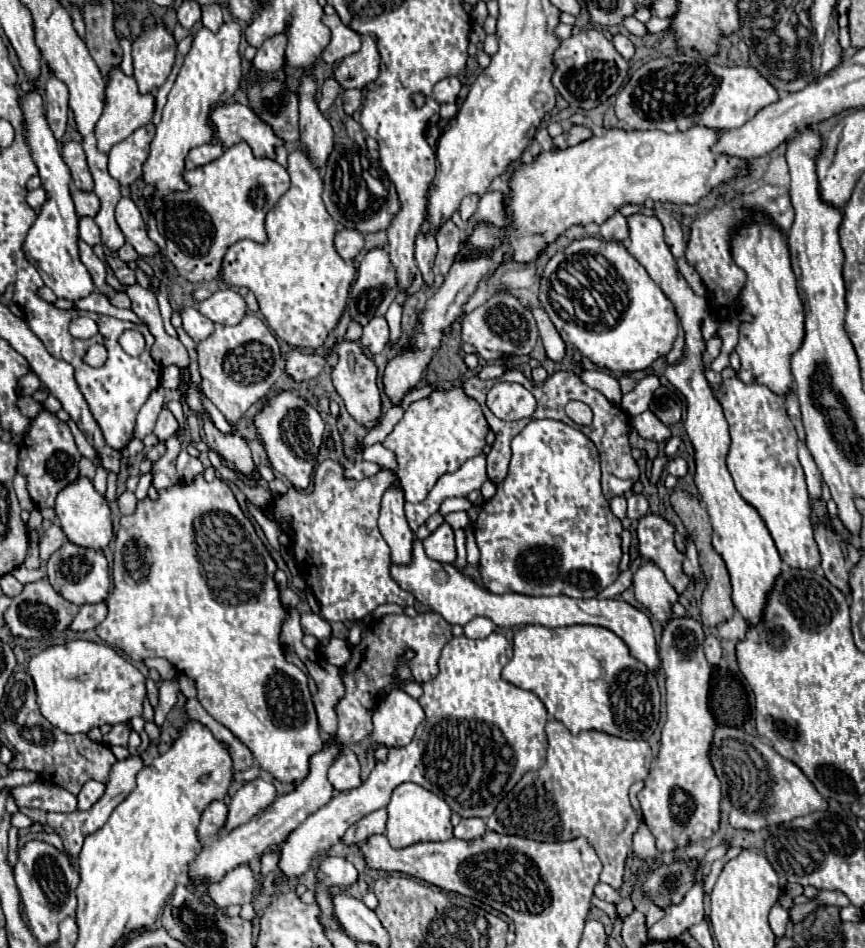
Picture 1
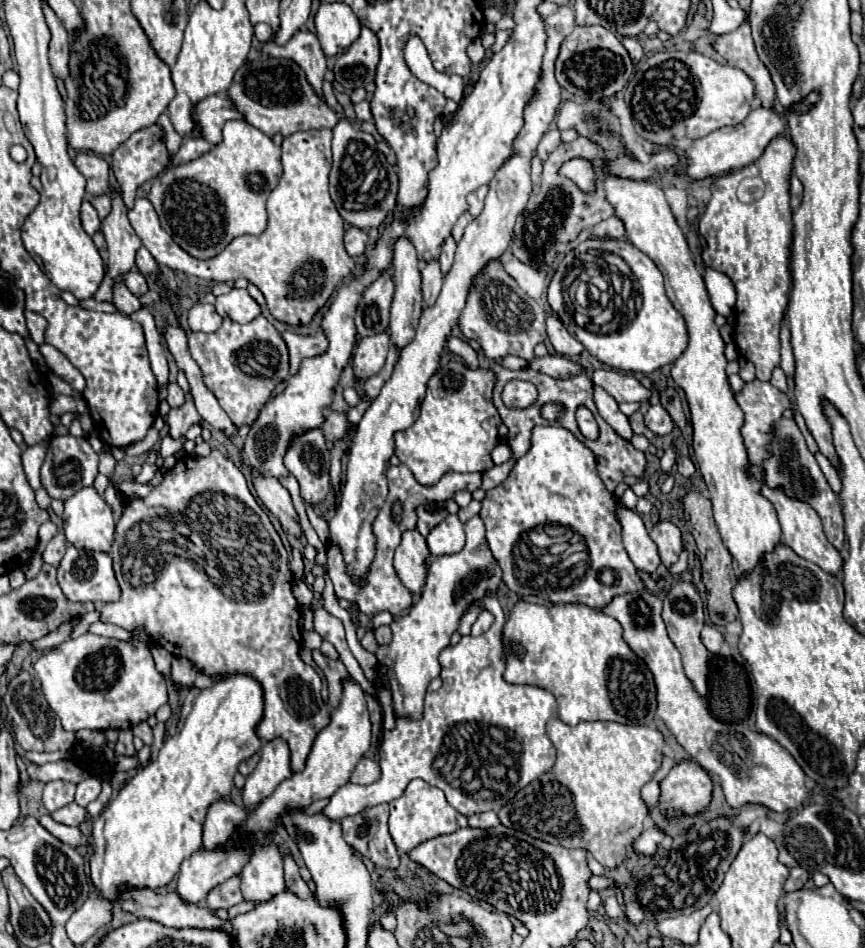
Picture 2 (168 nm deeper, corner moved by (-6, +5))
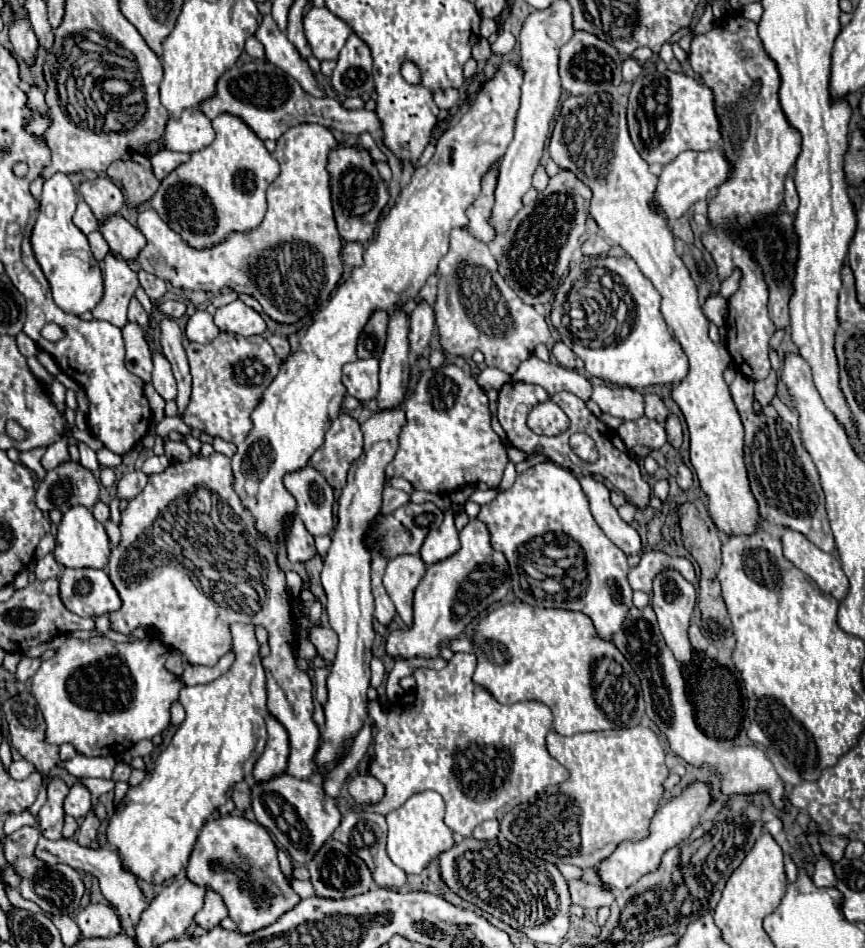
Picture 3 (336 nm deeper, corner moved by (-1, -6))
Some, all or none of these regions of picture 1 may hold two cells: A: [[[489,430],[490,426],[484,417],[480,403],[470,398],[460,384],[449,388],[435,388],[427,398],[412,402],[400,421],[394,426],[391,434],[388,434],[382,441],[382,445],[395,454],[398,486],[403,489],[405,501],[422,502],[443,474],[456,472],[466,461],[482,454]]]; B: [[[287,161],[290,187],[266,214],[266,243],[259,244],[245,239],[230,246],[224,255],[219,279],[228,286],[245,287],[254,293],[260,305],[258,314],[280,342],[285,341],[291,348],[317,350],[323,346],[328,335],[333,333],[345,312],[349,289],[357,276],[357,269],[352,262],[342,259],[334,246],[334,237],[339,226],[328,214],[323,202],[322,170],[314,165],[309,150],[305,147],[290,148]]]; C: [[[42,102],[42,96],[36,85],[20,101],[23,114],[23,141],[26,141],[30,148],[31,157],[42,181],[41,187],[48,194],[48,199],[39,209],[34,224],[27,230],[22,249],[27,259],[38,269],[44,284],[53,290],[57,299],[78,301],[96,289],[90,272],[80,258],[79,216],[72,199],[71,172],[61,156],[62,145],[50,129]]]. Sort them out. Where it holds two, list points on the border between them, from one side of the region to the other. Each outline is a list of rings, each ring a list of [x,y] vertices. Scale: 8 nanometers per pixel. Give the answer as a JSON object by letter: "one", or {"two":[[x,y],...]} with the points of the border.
{"A":"one","B":"one","C":"one"}

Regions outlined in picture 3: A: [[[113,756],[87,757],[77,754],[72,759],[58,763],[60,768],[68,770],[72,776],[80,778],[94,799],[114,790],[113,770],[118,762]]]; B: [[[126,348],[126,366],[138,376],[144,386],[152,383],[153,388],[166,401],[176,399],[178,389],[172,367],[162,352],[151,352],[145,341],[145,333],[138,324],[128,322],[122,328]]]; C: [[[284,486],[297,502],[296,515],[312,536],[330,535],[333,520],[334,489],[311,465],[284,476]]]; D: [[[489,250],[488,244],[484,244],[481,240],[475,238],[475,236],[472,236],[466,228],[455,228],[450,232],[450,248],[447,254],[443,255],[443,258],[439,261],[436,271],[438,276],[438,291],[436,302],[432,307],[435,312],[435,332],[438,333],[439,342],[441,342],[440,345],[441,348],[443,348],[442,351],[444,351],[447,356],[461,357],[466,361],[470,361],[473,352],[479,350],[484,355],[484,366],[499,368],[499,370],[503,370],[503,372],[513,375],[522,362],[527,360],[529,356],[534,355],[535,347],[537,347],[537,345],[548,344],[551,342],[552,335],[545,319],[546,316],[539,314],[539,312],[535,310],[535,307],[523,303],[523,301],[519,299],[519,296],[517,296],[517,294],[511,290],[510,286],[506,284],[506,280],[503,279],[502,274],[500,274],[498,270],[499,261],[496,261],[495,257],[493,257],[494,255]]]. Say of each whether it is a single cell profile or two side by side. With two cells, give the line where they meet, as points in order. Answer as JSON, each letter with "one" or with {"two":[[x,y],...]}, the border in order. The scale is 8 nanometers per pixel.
{"A":{"two":[[80,779],[89,777],[111,779]]},"B":{"two":[[152,353],[153,368],[152,382]]},"C":"one","D":"one"}

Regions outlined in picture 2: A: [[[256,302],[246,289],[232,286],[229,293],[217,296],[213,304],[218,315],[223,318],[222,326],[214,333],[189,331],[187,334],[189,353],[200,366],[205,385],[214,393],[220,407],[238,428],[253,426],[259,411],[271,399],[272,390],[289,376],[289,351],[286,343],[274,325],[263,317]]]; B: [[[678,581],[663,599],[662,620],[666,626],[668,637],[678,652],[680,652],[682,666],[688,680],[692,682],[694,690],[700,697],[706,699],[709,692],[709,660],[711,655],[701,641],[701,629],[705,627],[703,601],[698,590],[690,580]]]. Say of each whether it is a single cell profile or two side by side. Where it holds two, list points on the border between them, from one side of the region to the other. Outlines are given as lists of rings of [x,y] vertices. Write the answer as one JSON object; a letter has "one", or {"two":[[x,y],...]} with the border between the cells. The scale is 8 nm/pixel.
{"A":{"two":[[260,314],[242,323],[235,322],[229,317],[223,318]]},"B":"one"}

